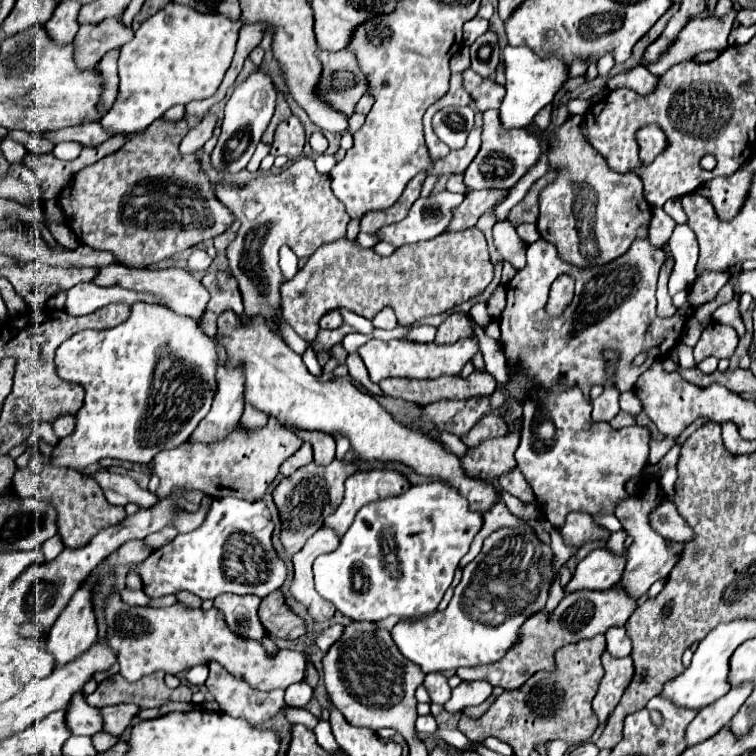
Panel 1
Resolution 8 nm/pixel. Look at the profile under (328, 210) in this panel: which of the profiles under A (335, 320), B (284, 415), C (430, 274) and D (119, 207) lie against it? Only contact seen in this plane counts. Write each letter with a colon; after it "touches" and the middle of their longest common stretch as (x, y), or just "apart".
A: apart
B: touches (265, 323)
C: touches (325, 243)
D: touches (224, 205)

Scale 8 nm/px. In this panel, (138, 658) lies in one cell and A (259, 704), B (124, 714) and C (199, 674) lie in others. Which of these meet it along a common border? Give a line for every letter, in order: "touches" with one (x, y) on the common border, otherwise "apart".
A: touches (243, 679)
B: apart
C: touches (196, 665)

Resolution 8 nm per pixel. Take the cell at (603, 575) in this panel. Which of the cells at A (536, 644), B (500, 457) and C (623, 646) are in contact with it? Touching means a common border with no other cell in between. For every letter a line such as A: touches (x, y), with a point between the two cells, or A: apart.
A: touches (591, 589)
B: apart
C: apart

